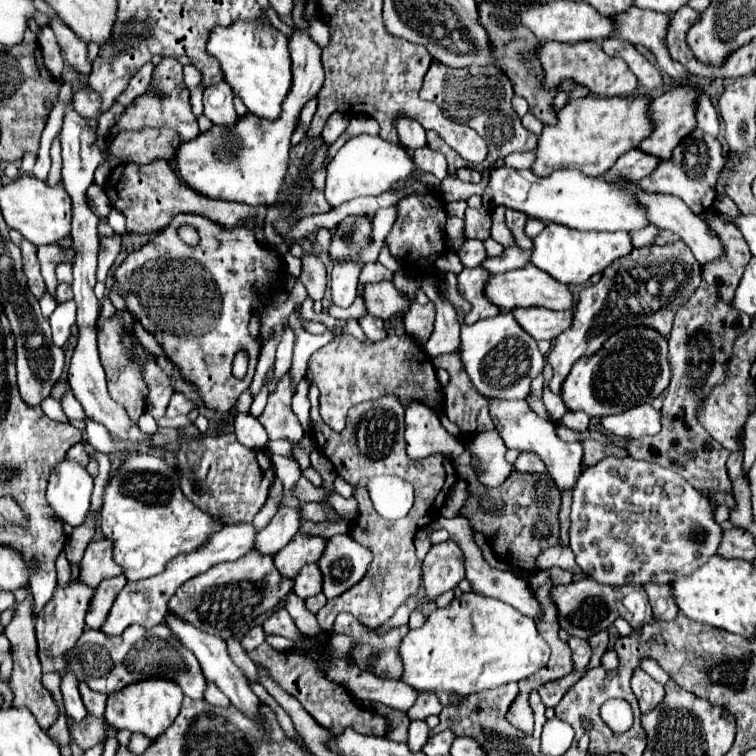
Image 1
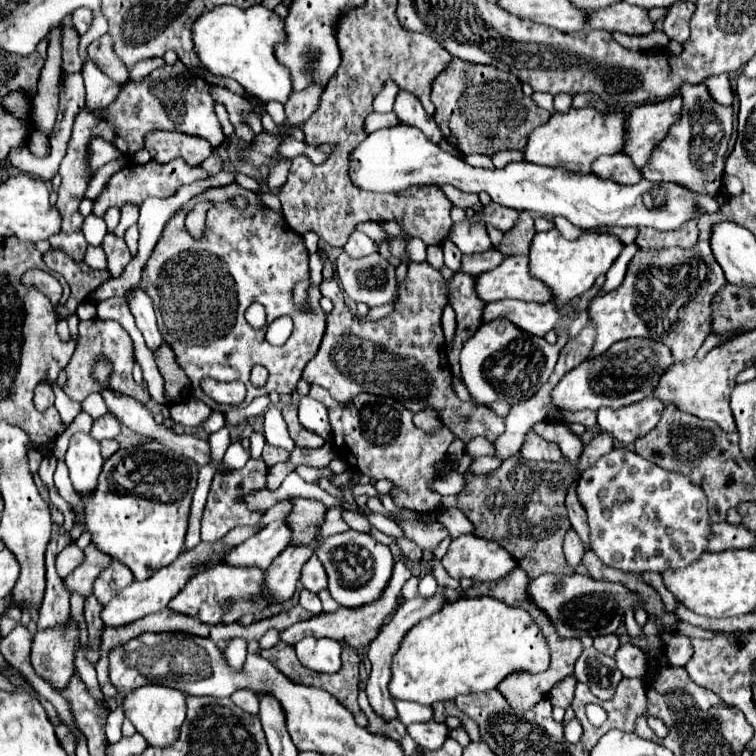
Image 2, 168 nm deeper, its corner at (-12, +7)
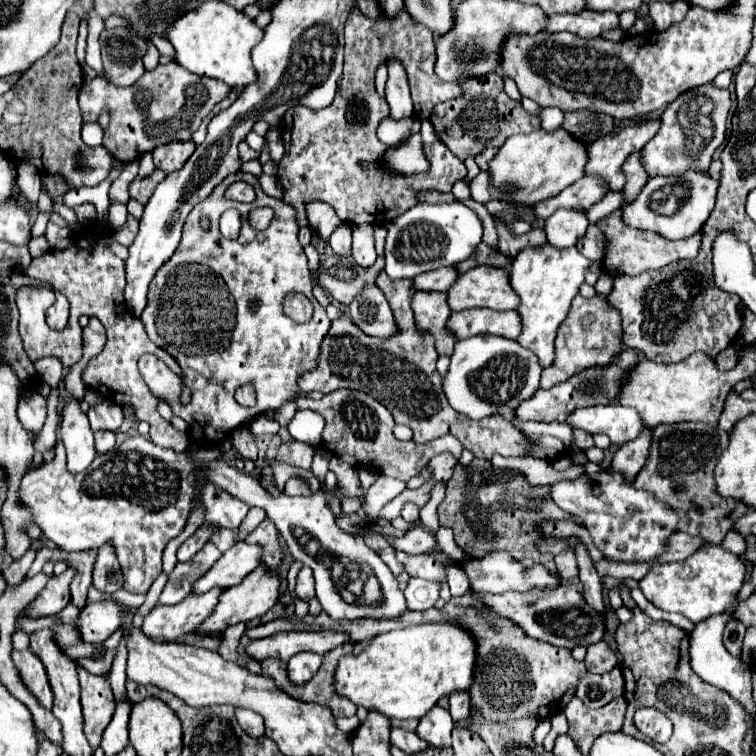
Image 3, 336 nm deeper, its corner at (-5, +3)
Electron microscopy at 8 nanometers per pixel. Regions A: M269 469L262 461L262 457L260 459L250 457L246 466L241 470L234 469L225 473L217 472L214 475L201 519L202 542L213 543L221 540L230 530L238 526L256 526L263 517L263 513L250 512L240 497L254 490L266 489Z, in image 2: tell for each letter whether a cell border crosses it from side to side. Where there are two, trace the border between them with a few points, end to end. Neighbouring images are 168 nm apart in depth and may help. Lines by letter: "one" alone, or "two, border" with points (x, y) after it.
A: one

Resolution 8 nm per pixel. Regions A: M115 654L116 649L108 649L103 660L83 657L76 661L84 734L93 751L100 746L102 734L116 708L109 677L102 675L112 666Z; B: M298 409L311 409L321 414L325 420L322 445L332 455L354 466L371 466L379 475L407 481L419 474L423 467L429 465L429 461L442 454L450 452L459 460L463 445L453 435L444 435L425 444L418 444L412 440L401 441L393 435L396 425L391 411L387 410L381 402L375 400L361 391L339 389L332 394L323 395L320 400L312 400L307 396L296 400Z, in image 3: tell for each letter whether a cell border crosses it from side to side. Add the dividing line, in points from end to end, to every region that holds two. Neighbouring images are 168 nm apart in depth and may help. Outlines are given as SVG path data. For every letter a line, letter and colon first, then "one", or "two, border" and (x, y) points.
A: two, border (78, 666), (80, 665), (94, 674), (101, 675)
B: one

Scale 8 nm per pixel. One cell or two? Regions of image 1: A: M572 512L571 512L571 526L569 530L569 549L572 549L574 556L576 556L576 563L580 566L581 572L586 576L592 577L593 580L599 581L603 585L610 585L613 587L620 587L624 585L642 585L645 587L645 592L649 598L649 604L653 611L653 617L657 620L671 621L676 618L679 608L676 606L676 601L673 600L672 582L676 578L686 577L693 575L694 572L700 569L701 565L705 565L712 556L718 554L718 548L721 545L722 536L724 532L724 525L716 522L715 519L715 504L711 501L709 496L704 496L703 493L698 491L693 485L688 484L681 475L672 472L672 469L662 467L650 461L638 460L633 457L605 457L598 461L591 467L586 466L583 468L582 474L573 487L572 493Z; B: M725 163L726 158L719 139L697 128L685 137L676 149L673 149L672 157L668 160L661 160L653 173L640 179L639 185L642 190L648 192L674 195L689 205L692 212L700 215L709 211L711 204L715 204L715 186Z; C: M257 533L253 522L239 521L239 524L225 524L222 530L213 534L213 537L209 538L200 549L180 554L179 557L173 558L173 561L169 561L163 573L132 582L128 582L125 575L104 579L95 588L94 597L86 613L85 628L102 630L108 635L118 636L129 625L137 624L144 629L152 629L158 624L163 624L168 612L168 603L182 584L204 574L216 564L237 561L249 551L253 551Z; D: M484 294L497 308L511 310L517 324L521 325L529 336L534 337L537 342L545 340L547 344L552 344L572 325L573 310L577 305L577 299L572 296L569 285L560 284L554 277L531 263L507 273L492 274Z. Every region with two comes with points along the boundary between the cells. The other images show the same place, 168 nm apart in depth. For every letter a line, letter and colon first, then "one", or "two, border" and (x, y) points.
A: two, border (670, 584), (648, 582), (642, 585)
B: one
C: two, border (128, 582), (117, 593), (107, 617), (100, 626), (101, 629)
D: two, border (511, 310), (517, 307), (535, 305), (554, 310), (572, 310)

